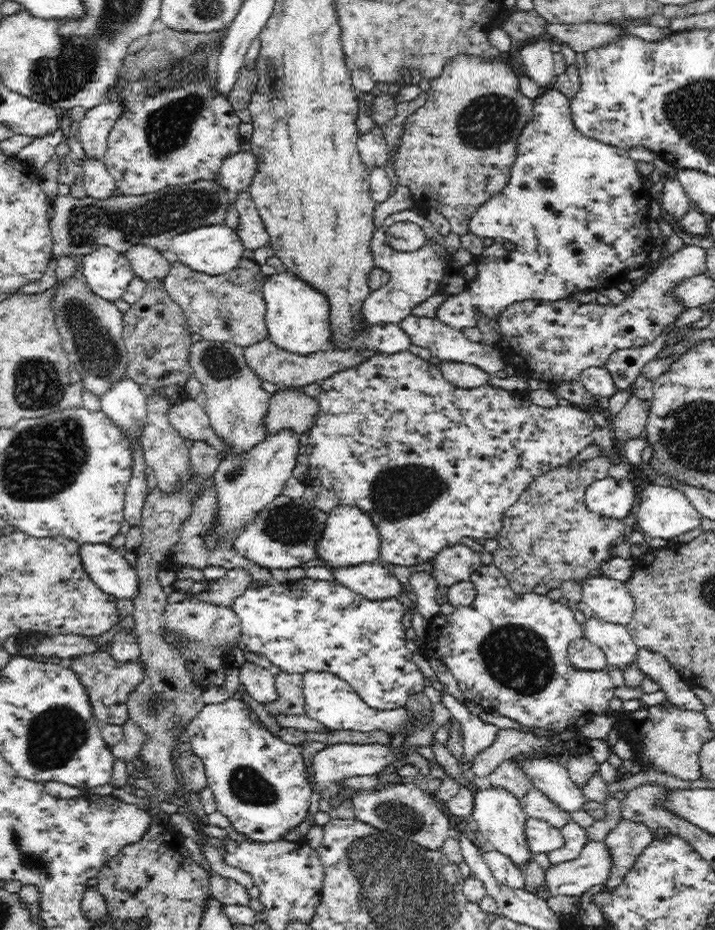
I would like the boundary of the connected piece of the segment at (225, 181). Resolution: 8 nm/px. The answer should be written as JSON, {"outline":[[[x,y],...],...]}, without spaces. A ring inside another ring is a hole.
{"outline":[[[238,151],[227,158],[220,168],[217,181],[236,194],[247,192],[258,169],[260,156],[250,151]]]}

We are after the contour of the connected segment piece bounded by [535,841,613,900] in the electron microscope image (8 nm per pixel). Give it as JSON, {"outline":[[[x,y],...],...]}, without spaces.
{"outline":[[[588,841],[574,860],[551,865],[545,870],[546,888],[535,895],[542,900],[560,894],[581,896],[592,886],[605,884],[612,865],[611,856],[603,841]]]}

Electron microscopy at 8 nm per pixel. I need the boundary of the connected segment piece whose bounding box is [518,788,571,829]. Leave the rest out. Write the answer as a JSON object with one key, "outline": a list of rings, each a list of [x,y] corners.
{"outline":[[[531,789],[522,799],[518,800],[527,817],[545,820],[554,828],[561,829],[571,820],[568,811],[550,801],[540,790]]]}

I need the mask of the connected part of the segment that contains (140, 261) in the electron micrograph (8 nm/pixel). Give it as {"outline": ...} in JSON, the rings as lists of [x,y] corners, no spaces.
{"outline":[[[142,244],[132,246],[128,252],[125,252],[125,257],[129,260],[135,276],[146,282],[162,281],[171,266],[160,251]]]}

